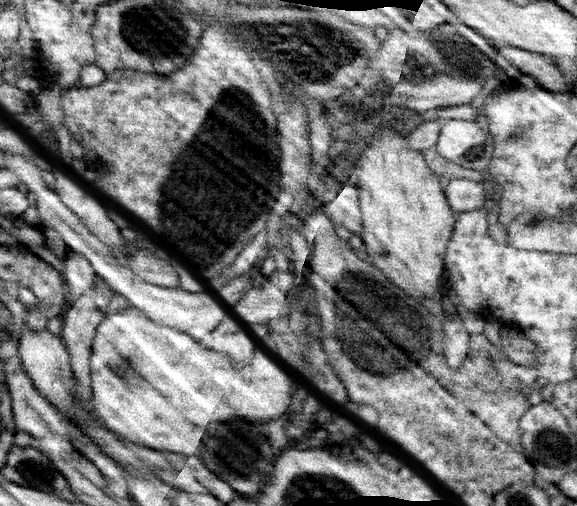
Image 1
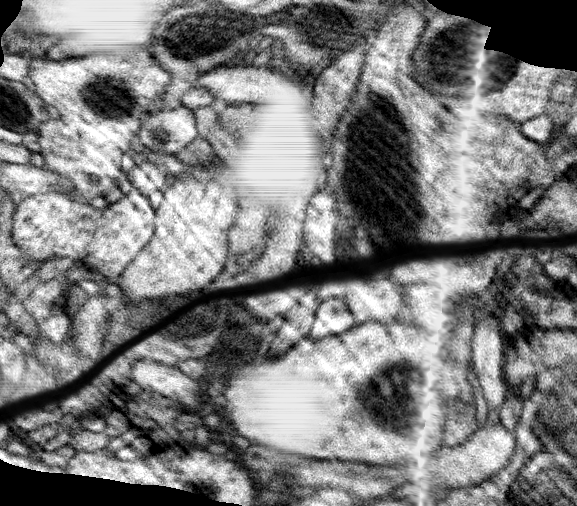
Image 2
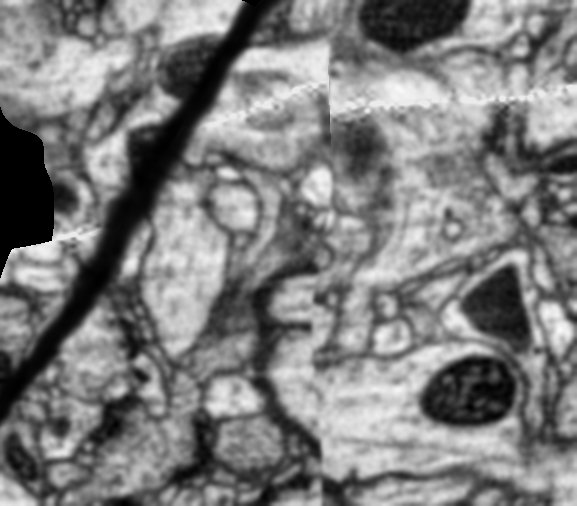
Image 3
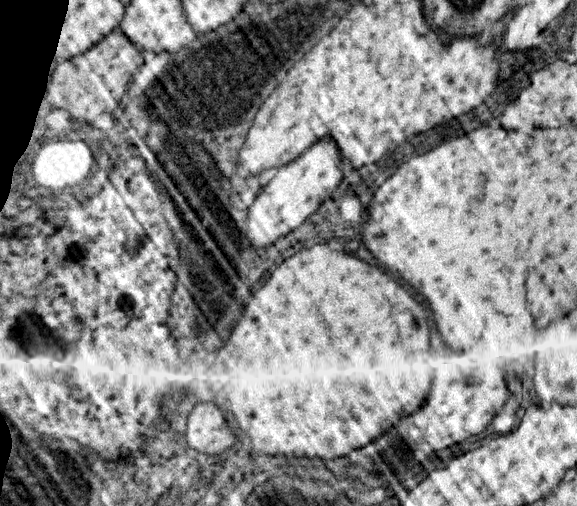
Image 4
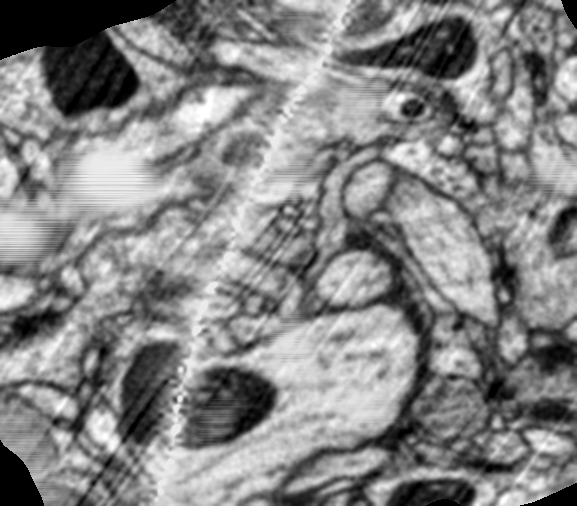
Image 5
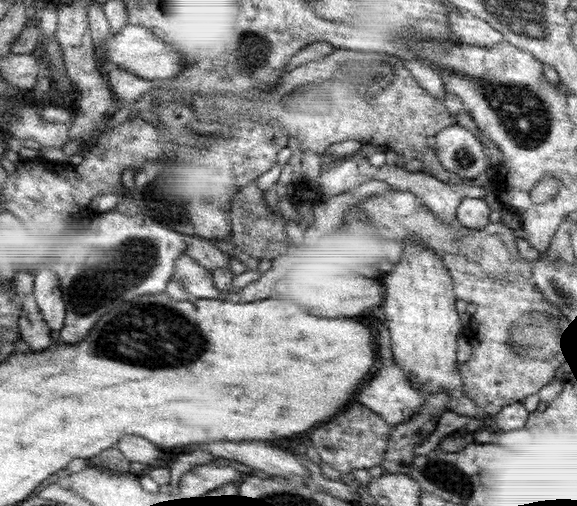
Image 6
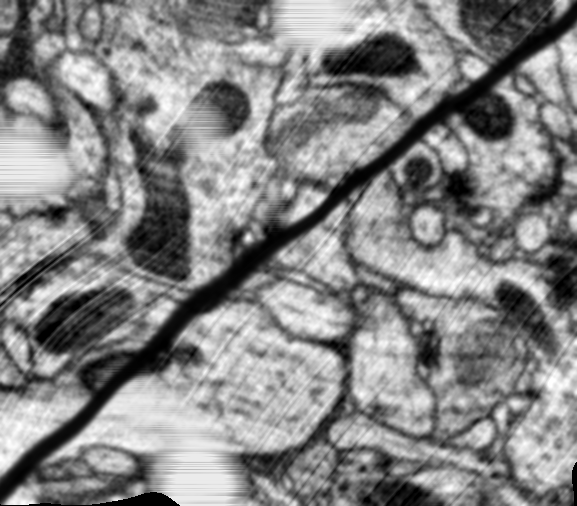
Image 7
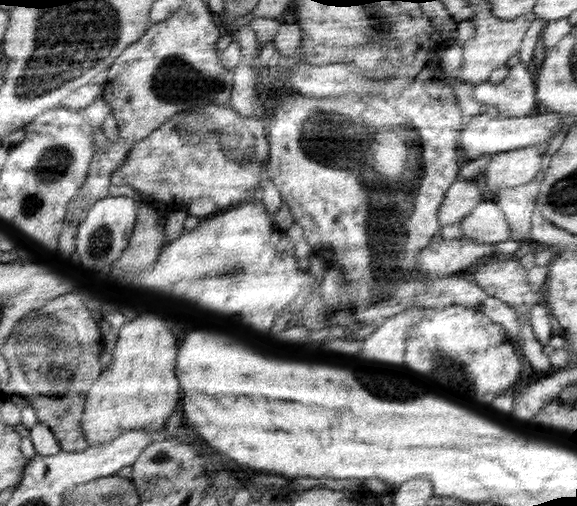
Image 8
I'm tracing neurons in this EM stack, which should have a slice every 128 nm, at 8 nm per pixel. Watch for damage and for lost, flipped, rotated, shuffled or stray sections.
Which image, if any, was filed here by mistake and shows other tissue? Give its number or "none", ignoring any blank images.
4

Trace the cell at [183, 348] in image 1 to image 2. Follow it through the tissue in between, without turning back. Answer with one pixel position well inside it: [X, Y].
[369, 397]

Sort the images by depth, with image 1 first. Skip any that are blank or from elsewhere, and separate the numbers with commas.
1, 2, 3, 5, 6, 7, 8

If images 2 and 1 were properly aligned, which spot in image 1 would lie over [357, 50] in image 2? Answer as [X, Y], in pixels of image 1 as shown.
[267, 57]

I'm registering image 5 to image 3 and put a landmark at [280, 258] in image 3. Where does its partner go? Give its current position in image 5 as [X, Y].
[342, 234]

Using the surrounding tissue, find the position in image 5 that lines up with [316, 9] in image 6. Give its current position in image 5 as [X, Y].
[186, 59]

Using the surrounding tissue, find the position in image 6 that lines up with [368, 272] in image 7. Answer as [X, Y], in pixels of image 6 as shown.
[411, 250]

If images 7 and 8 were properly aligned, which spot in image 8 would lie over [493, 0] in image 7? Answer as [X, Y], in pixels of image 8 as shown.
[86, 21]

